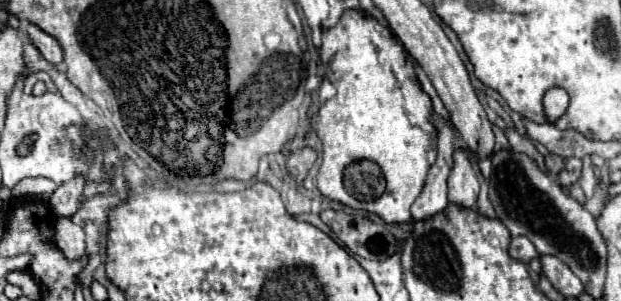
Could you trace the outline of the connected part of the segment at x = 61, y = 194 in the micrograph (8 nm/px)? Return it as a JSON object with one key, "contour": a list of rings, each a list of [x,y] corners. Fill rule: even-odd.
{"contour":[[[81,173],[81,175],[75,175],[69,183],[57,187],[57,191],[53,193],[53,197],[49,201],[51,209],[55,211],[55,215],[71,217],[77,211],[85,183],[87,183],[87,175]]]}

